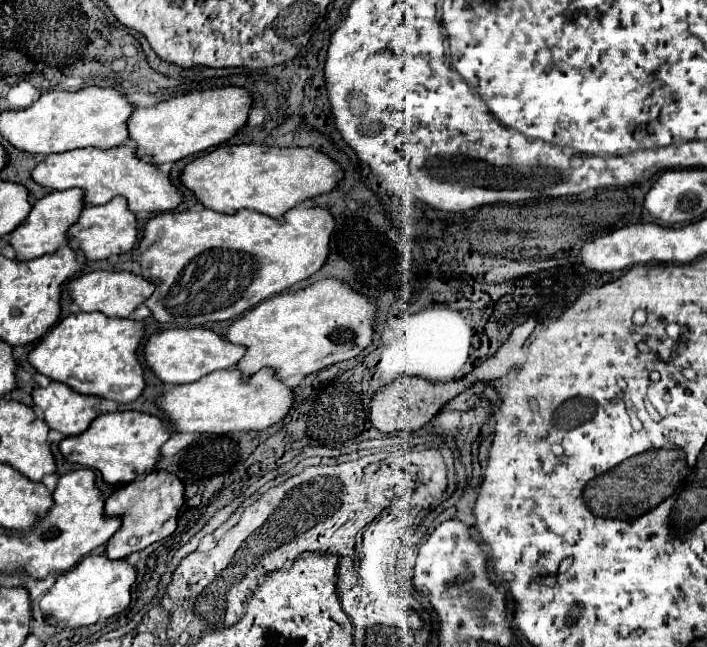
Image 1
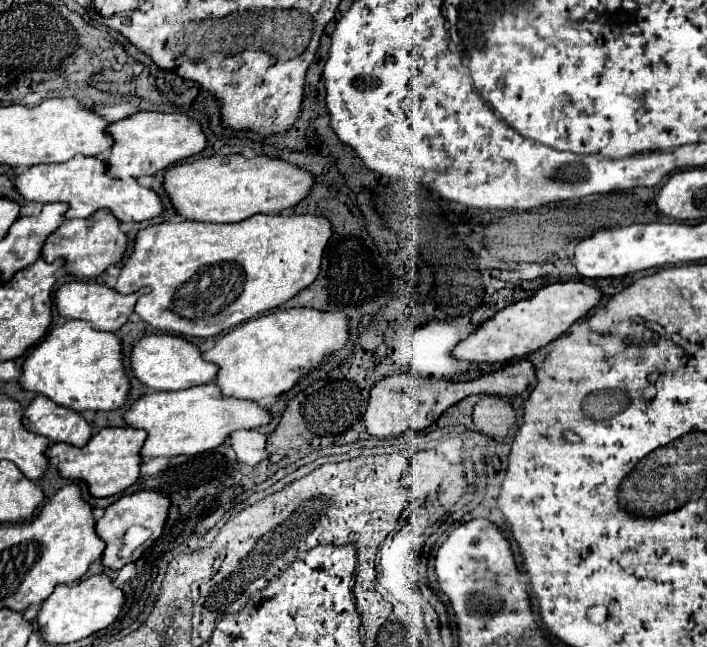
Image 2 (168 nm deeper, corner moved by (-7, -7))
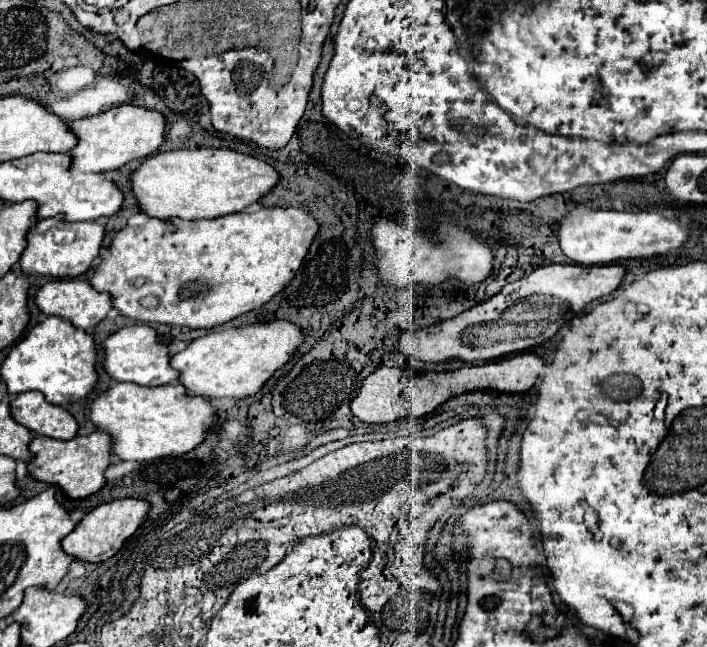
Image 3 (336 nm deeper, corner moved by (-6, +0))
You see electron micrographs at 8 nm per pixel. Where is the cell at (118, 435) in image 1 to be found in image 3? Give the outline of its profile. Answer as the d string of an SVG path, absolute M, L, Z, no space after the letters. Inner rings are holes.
M106 432L76 436L72 440L54 440L48 436L34 436L28 446L30 452L34 452L34 458L26 462L26 468L34 480L60 486L66 498L80 500L98 492L106 484L104 470L110 466L110 446L112 446L112 440Z

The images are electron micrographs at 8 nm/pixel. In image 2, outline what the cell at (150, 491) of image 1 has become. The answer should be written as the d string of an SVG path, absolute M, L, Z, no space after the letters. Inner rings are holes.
M145 489L145 491L139 491L139 493L133 493L133 495L125 495L121 497L119 501L115 501L113 505L109 505L105 509L105 515L97 521L97 535L101 539L105 539L107 547L105 547L105 553L103 553L103 565L107 565L109 569L121 569L123 565L127 563L133 563L137 561L161 535L163 535L163 529L165 529L165 523L167 523L167 517L169 517L169 509L171 509L171 499L161 493L161 491L153 491L153 489ZM133 525L141 525L145 529L151 531L151 539L147 543L143 543L137 551L133 551L133 555L129 559L121 557L121 549L123 549L123 535L127 533L129 527Z

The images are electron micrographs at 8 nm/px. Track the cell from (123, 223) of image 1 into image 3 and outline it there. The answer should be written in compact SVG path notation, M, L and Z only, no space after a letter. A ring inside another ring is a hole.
M38 220L26 234L26 248L20 256L20 268L24 274L42 274L52 278L74 278L86 272L92 264L92 260L100 254L100 244L104 238L104 226L94 222L74 222L66 224L64 220ZM52 228L70 228L76 232L74 242L68 244L56 244L52 240Z

